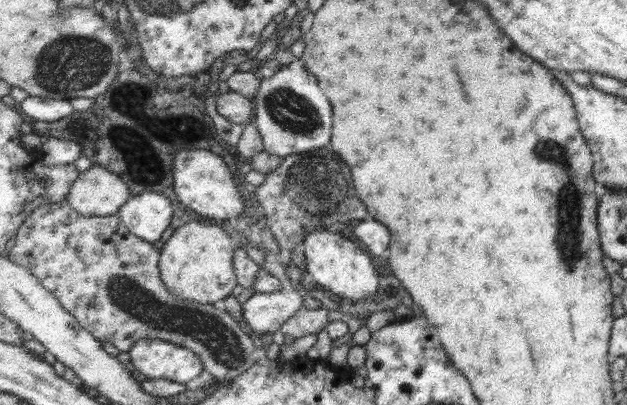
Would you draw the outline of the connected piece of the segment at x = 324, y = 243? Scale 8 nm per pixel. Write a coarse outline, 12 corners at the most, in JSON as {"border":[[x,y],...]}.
{"border":[[313,231],[303,246],[316,286],[345,303],[371,298],[379,274],[338,232]]}

